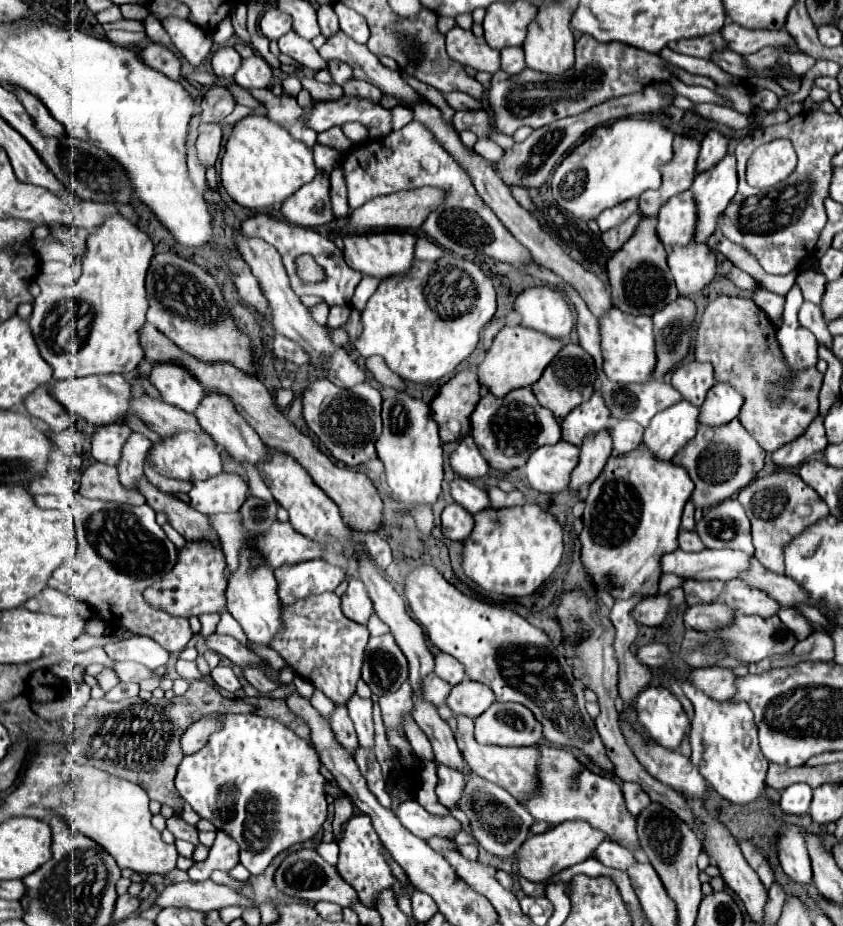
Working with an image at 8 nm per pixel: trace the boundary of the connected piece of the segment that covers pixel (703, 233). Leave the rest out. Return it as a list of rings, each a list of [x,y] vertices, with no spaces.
[[[725,154],[719,164],[699,172],[691,186],[695,202],[699,204],[699,232],[695,242],[705,242],[715,230],[715,216],[727,208],[737,192],[737,160]]]

